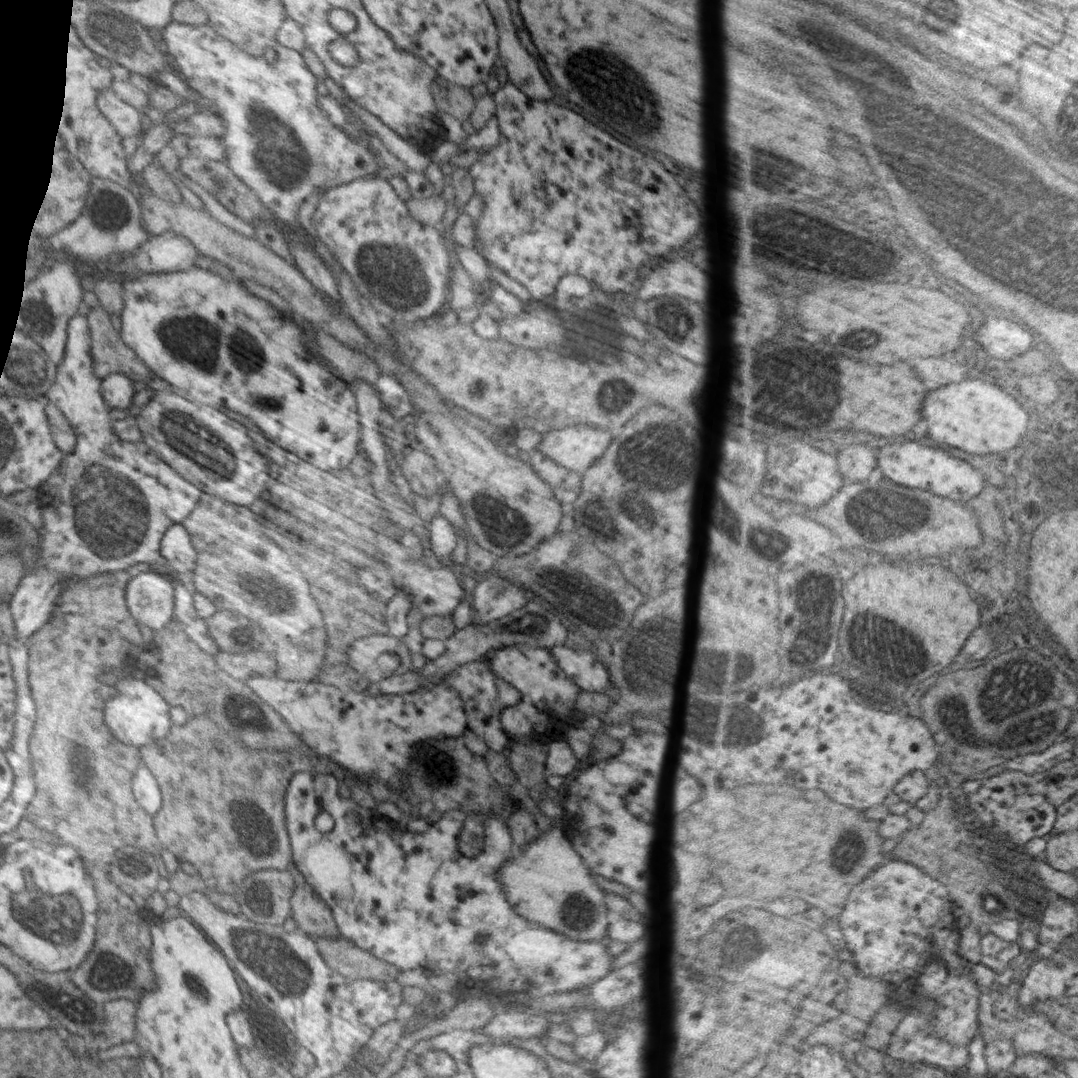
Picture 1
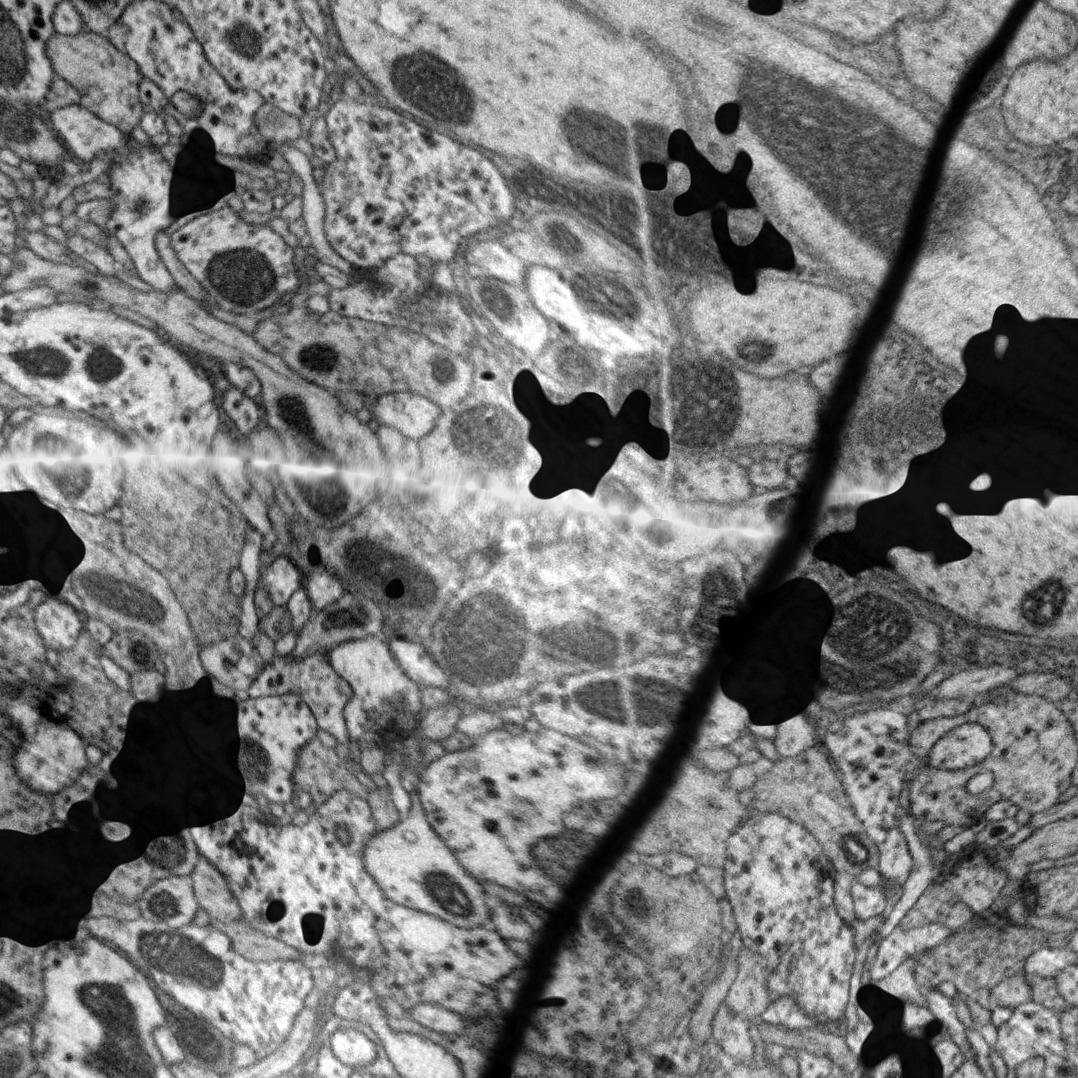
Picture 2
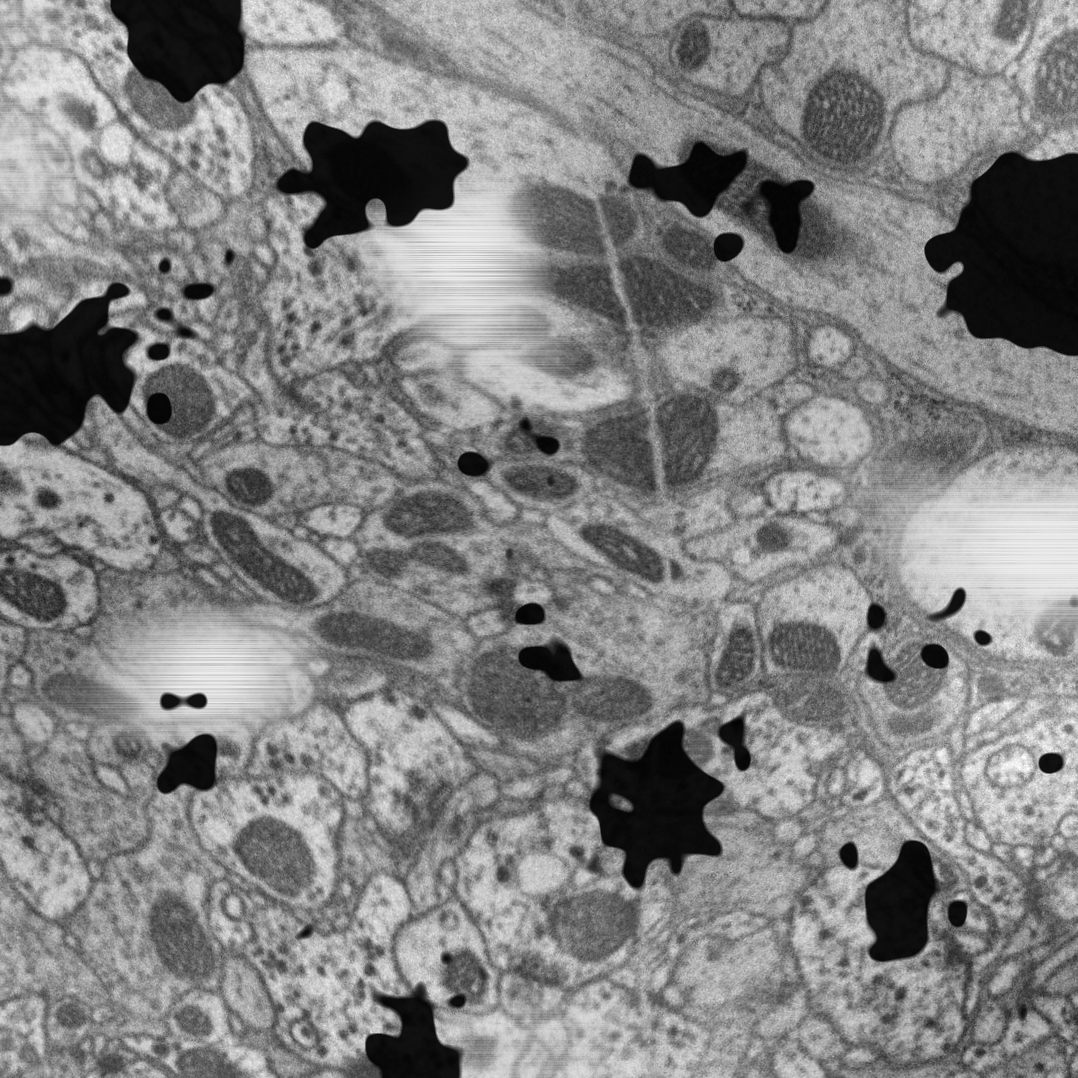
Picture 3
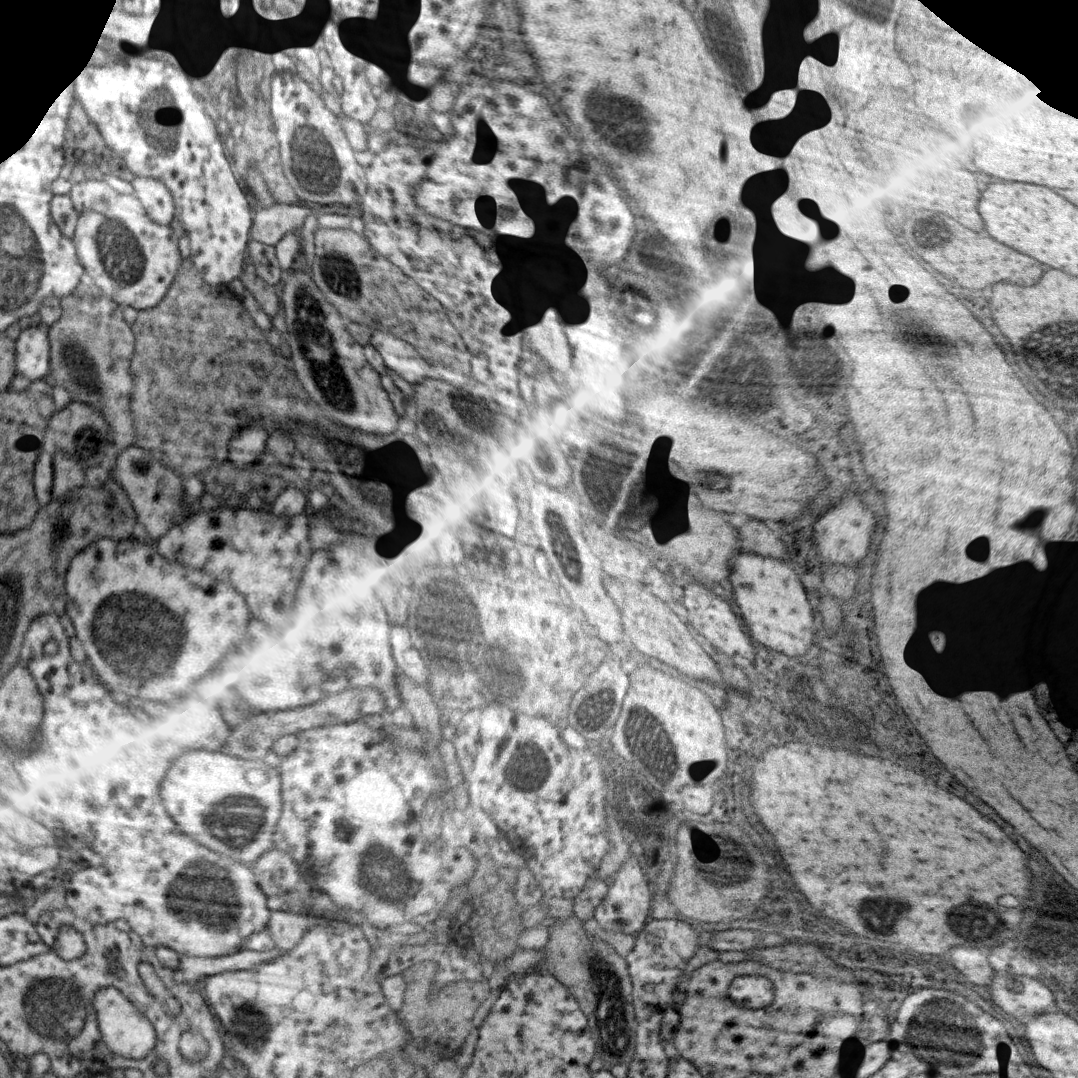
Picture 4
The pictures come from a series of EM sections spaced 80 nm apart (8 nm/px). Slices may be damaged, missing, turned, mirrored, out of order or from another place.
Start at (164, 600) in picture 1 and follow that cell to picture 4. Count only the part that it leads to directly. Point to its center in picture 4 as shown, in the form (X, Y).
(30, 349)

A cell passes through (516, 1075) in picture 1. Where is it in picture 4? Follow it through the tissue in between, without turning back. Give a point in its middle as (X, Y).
(177, 895)

